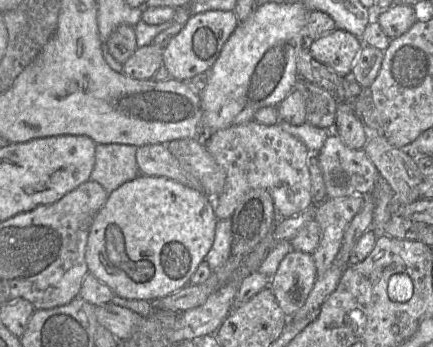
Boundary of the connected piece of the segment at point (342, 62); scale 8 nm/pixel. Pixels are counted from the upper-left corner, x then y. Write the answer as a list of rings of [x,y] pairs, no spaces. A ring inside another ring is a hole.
[[[335,29],[308,45],[311,56],[341,77],[350,77],[352,67],[362,49],[361,39]]]

